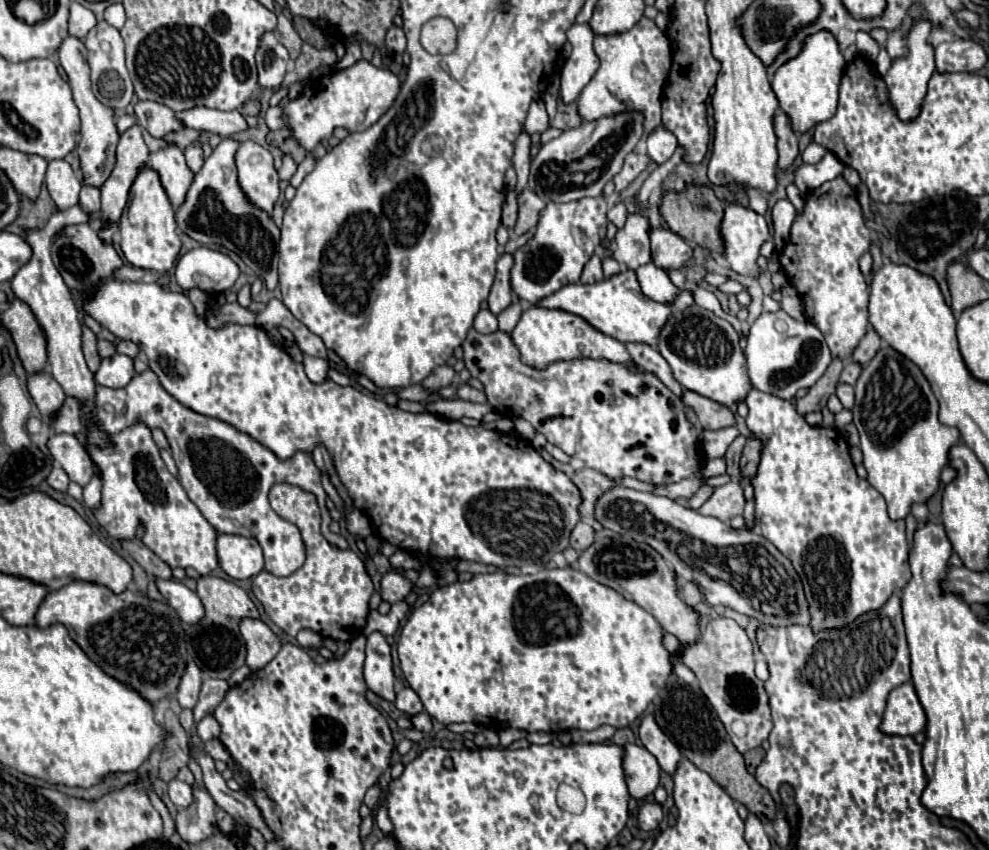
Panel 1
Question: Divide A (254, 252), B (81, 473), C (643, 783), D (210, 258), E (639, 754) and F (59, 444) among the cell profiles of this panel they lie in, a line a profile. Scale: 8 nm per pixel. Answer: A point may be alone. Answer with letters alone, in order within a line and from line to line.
A
B F
C E
D

